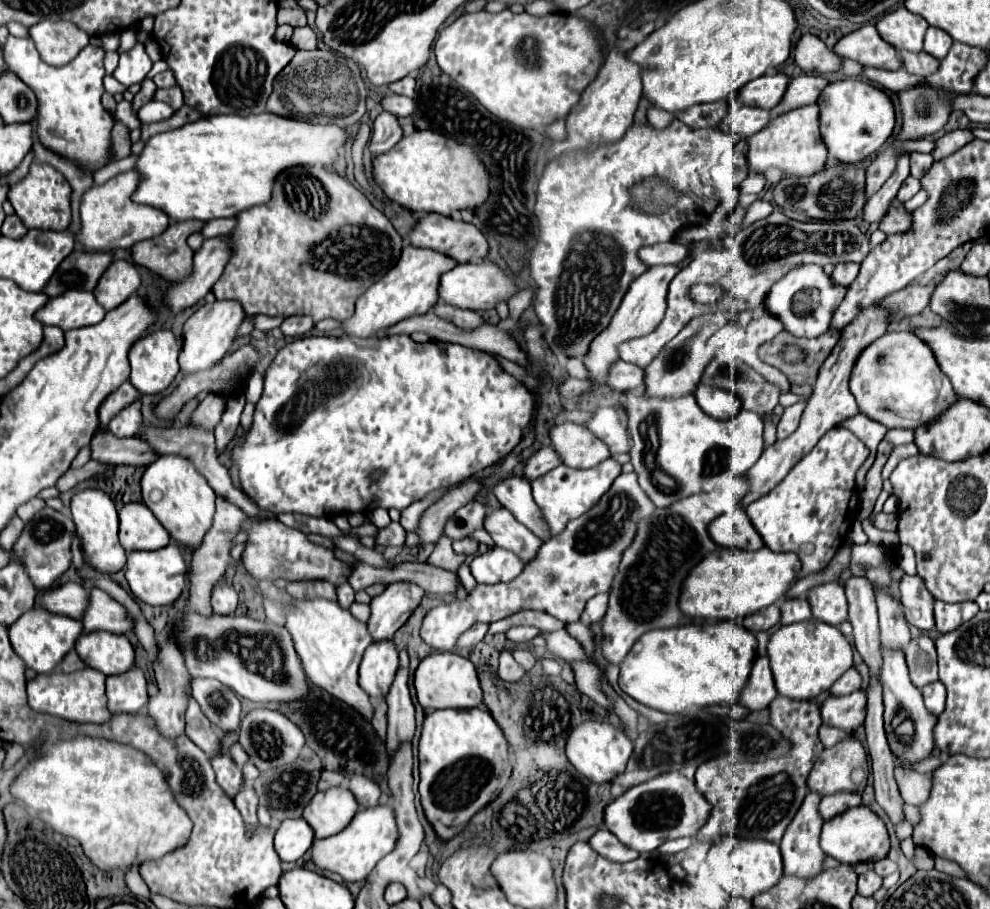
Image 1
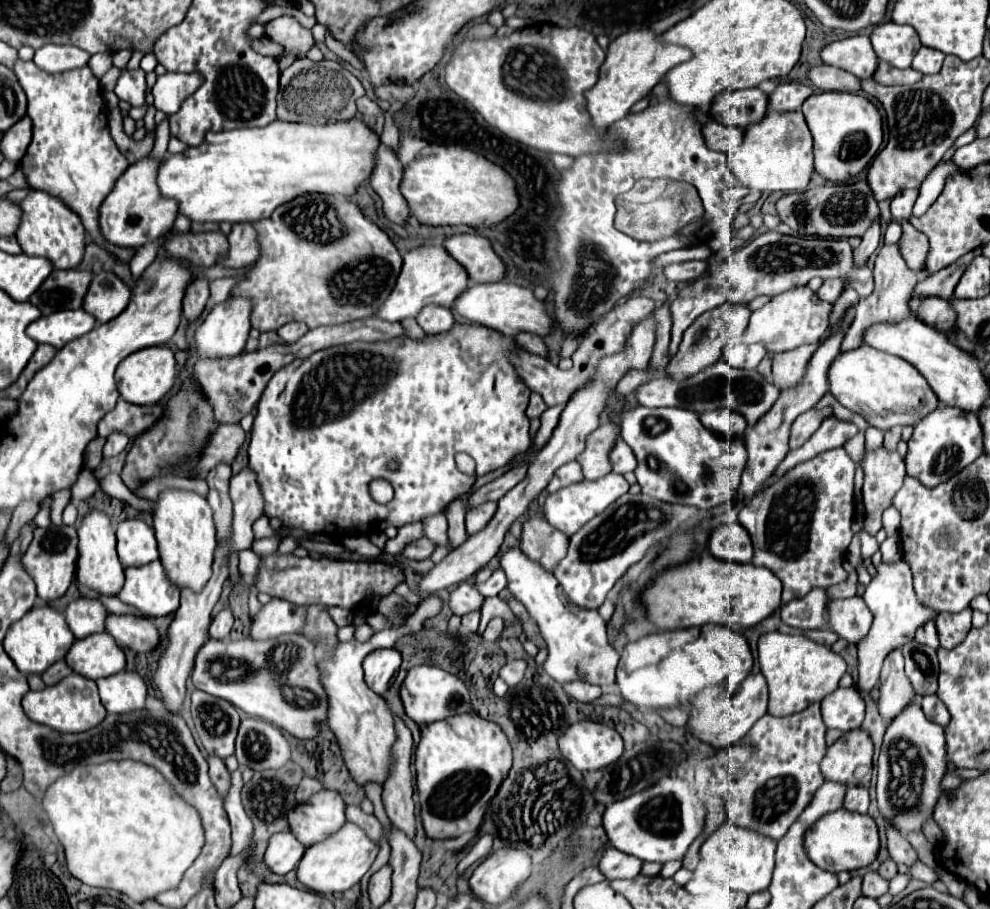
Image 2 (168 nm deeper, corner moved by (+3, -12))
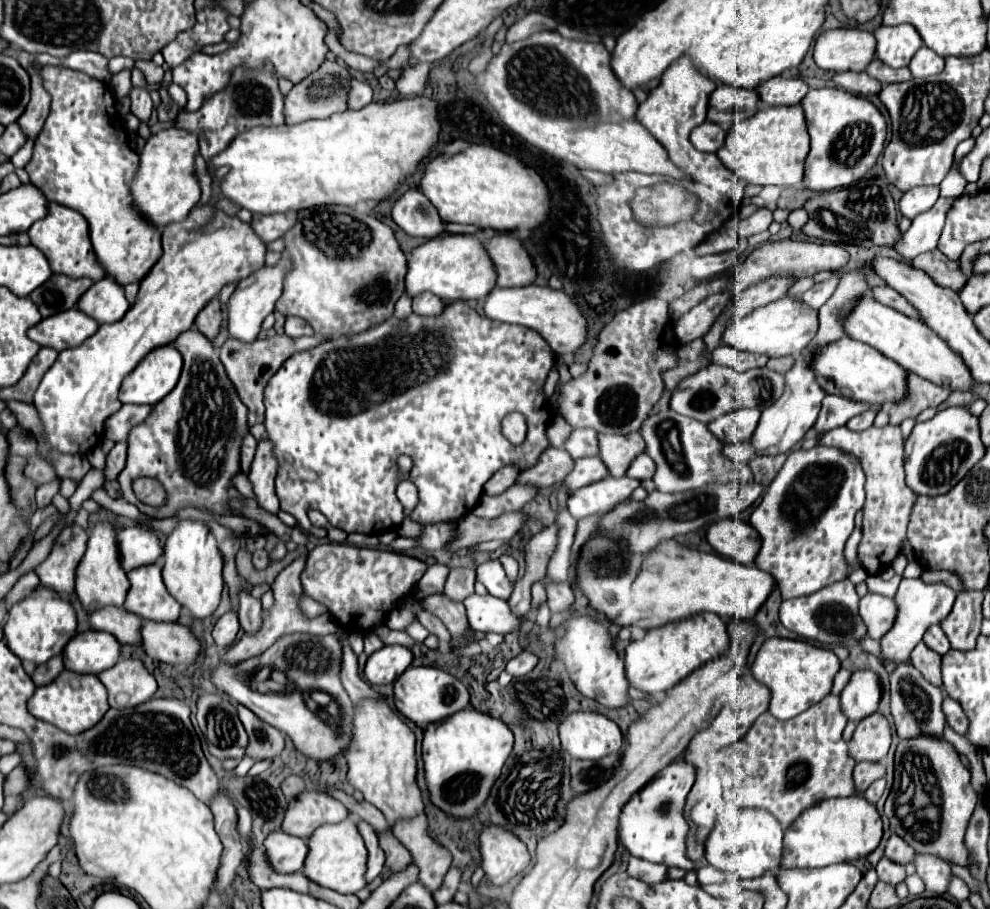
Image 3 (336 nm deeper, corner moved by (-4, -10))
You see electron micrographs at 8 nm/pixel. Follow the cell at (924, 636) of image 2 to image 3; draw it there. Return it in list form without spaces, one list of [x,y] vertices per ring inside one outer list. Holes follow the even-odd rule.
[[[930,626],[930,628],[926,630],[926,634],[924,634],[924,644],[926,644],[928,648],[932,648],[934,652],[938,652],[940,656],[950,650],[950,642],[948,642],[948,638],[946,638],[946,634],[942,632],[940,626]]]

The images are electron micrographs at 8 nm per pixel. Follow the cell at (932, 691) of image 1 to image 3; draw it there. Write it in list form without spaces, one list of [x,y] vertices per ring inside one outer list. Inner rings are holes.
[[[946,696],[946,698],[944,698],[944,704],[942,704],[942,710],[944,710],[946,720],[948,720],[948,724],[952,726],[952,730],[964,736],[966,730],[968,730],[968,726],[970,726],[970,722],[968,722],[962,706],[958,706],[958,702],[954,702],[950,696]]]

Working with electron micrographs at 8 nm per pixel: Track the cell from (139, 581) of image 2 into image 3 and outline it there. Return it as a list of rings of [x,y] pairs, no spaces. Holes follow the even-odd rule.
[[[150,564],[128,572],[132,586],[128,590],[124,608],[144,620],[176,622],[180,616],[180,604],[168,594],[160,570],[160,564]]]

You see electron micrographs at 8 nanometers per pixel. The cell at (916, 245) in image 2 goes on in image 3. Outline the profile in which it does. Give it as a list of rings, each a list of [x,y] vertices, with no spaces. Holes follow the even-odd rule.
[[[938,248],[916,256],[912,264],[916,268],[924,270],[938,286],[952,288],[954,292],[960,292],[964,288],[964,284],[968,282],[968,276],[962,272],[960,262],[946,258]]]

